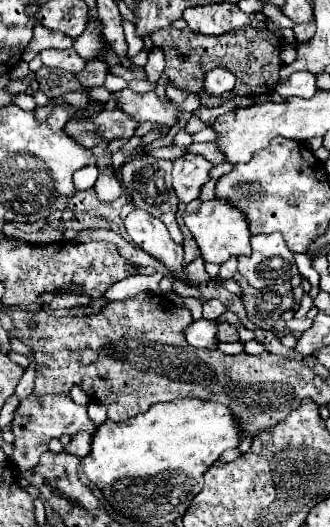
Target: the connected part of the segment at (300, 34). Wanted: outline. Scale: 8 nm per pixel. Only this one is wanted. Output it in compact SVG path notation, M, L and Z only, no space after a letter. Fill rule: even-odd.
M314 22L304 24L304 26L292 26L292 32L294 32L294 38L296 38L296 44L308 42L314 34Z

